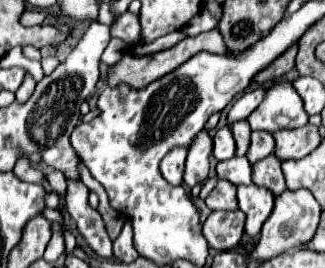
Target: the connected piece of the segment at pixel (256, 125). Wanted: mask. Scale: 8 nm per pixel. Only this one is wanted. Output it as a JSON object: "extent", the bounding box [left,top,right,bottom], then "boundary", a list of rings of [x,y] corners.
{"extent":[248,82,308,132],"boundary":[[[278,82],[266,90],[262,104],[248,116],[252,130],[276,132],[282,128],[298,128],[308,124],[302,98],[290,82]]]}

